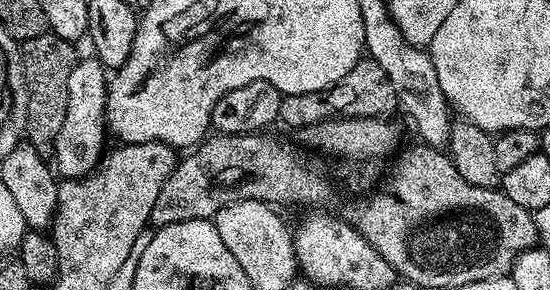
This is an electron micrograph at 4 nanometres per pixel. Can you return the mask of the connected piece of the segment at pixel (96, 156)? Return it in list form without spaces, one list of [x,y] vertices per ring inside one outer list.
[[[93,57],[79,58],[68,76],[68,113],[64,113],[64,125],[60,125],[60,137],[56,137],[52,156],[53,166],[62,179],[84,179],[101,164],[108,147],[107,86],[108,71],[100,60]]]

